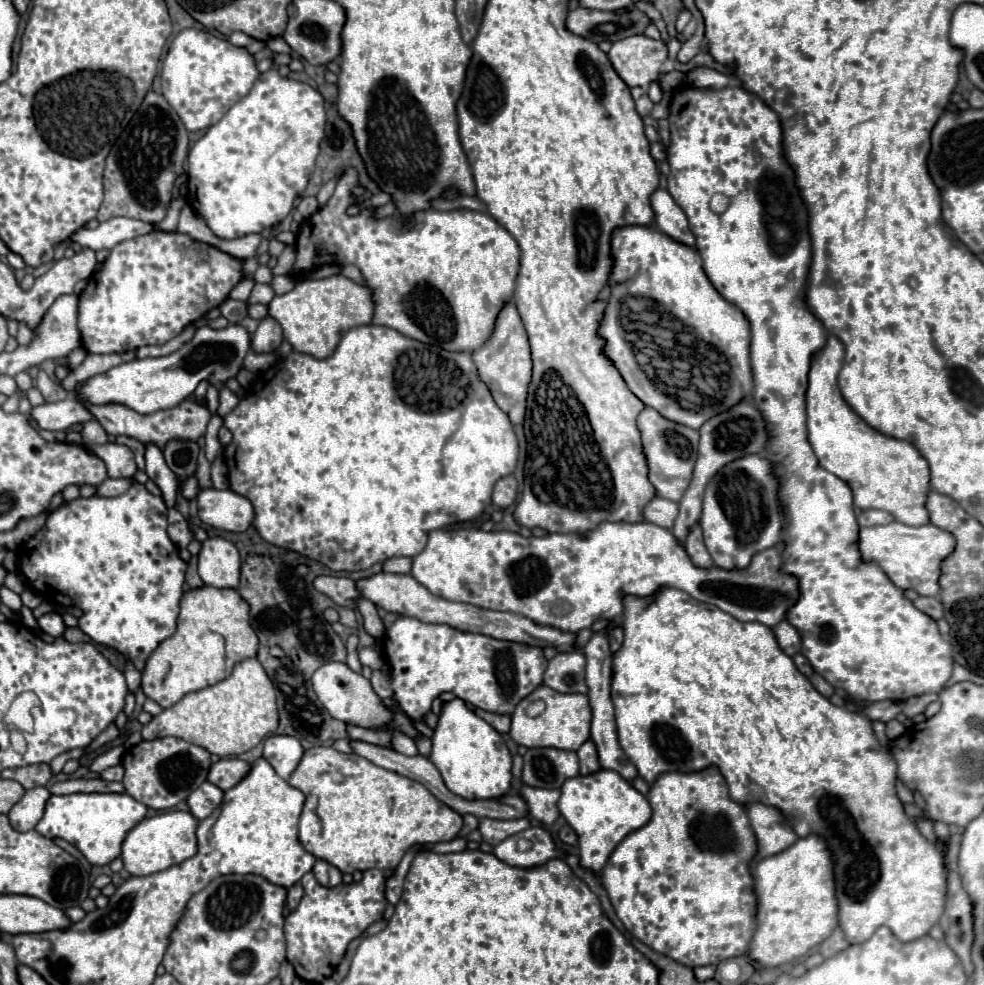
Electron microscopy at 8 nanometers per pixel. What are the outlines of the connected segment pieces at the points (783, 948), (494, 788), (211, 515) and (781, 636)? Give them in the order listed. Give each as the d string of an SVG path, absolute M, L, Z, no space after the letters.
M809 834L787 850L757 862L753 870L759 898L757 930L749 946L749 956L761 966L781 966L801 958L837 928L839 906L831 856L827 840L819 834Z
M453 698L441 706L437 728L431 738L431 762L439 768L443 782L451 792L467 800L503 796L511 786L511 754L501 734L479 718L461 698Z
M205 488L197 494L199 518L213 528L227 532L245 532L253 520L251 502L231 490Z
M783 620L783 624L779 624L779 628L773 628L773 632L785 654L795 656L801 650L801 634L787 620Z

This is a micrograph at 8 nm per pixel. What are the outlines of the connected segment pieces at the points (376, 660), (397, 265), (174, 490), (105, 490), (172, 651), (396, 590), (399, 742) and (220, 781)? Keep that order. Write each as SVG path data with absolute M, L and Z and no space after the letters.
M363 648L359 652L359 660L361 660L363 666L369 666L373 670L379 670L383 666L383 658L381 658L381 654L375 648Z
M349 168L337 182L333 196L323 208L319 208L299 230L297 234L297 260L289 272L293 278L323 266L323 264L353 264L361 270L365 286L373 292L375 314L373 324L395 328L405 336L435 344L445 350L473 352L487 340L491 324L503 300L511 300L515 290L515 278L519 272L519 246L515 238L489 214L475 210L423 210L415 212L409 220L411 228L401 226L399 218L375 218L375 208L363 208L357 216L345 214L351 204L361 204L371 198L371 194L359 184L355 168Z
M147 444L145 450L145 462L147 462L147 476L159 486L161 498L165 500L167 508L175 506L175 498L179 494L179 480L163 460L163 452L155 444Z
M103 480L97 486L97 496L121 496L131 486L131 480Z
M203 586L183 594L177 632L163 640L147 658L141 690L163 708L177 704L185 694L203 690L225 680L233 666L245 658L255 658L257 634L249 624L249 604L237 590Z
M379 572L373 574L369 578L361 578L355 582L357 592L361 594L361 598L371 600L375 606L387 610L387 612L395 612L401 616L411 616L417 618L421 622L433 622L433 624L449 624L457 630L463 632L477 632L477 634L485 634L497 640L511 640L511 642L523 642L523 644L533 644L533 646L555 646L559 652L571 652L573 642L575 642L575 634L551 628L551 626L539 626L529 618L523 618L519 614L511 614L511 612L497 612L497 610L485 610L473 604L463 604L463 602L451 602L445 598L439 598L435 594L431 594L425 586L421 586L413 576L409 574L387 574L387 572Z
M393 730L391 746L393 746L393 750L397 750L397 752L401 752L401 754L407 754L407 756L411 756L411 754L417 754L415 740L413 740L411 736L403 734L401 730Z
M223 758L211 766L209 772L209 782L219 786L221 790L229 790L235 784L239 784L247 772L251 770L251 764L239 758Z

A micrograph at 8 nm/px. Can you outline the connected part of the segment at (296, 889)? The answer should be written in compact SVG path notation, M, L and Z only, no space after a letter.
M297 882L295 886L291 886L291 888L287 890L287 906L289 906L289 910L295 908L295 904L299 904L301 896L303 896L303 886Z

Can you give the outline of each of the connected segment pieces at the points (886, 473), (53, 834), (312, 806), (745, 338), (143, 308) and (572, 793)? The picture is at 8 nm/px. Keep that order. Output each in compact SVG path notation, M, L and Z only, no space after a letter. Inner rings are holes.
M829 336L827 344L813 354L811 358L811 368L807 374L809 386L807 386L807 394L805 394L805 402L807 402L807 440L819 460L819 466L831 474L835 474L837 478L841 478L853 492L853 504L859 510L867 510L867 508L879 508L885 512L891 512L895 516L895 520L903 522L903 524L911 524L911 526L919 526L919 524L927 524L929 522L929 512L925 508L925 500L927 500L927 492L929 492L929 470L927 470L927 462L919 456L917 448L905 440L895 440L889 436L883 436L879 432L875 432L865 420L861 420L843 400L839 388L837 388L837 374L841 370L845 358L845 346L837 336Z
M67 794L47 800L43 818L35 830L45 838L63 838L89 860L93 866L105 866L121 856L121 844L127 832L147 814L147 806L129 794Z
M317 746L305 750L299 766L289 778L289 784L305 794L305 806L299 820L301 844L313 856L335 864L341 872L367 870L373 866L379 870L393 870L401 862L405 850L409 850L413 844L453 840L463 826L463 816L439 802L423 784L379 768L361 756L337 752L335 748Z
M623 226L623 228L615 228L613 234L611 234L611 258L613 258L613 266L611 266L611 272L609 272L611 298L607 300L607 308L603 312L597 334L605 342L603 344L605 358L613 362L613 366L619 370L619 374L625 380L625 384L629 386L629 390L643 404L655 408L659 414L667 416L667 420L673 420L673 422L679 422L683 426L689 426L689 428L697 430L711 416L715 416L719 412L725 412L727 408L735 406L739 400L751 396L751 392L753 392L753 374L751 374L751 362L749 362L749 340L751 340L749 322L743 316L743 312L739 312L739 308L735 308L731 302L723 300L723 296L713 288L707 274L703 272L701 256L695 248L673 240L671 236L659 232L657 228L651 228L651 226Z
M153 230L145 236L117 244L103 268L91 276L87 288L79 296L79 332L81 344L89 354L111 354L137 350L147 344L165 344L175 338L187 324L199 320L205 310L217 308L229 298L231 288L243 278L241 260L221 252L215 246L197 242L181 232Z
M597 770L587 776L579 774L567 778L561 786L559 812L579 836L581 866L595 872L597 876L601 874L607 856L611 856L623 836L627 836L635 828L641 828L651 818L651 806L647 798L615 770Z

